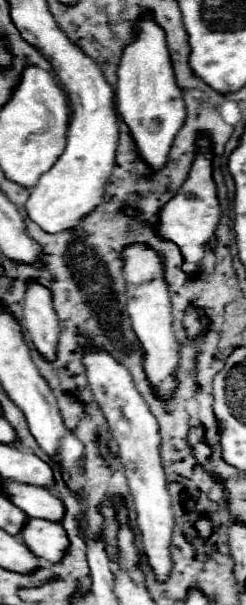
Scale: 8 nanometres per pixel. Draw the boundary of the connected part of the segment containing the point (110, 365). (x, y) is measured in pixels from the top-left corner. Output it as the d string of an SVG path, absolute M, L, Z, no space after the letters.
M88 351L84 355L84 365L86 365L86 375L88 375L94 401L102 409L106 423L110 427L110 433L114 435L118 443L118 455L124 465L128 485L130 485L130 491L136 503L138 529L142 533L144 553L156 573L156 579L166 581L170 567L172 567L168 547L170 547L174 517L170 511L170 495L166 489L166 479L164 479L164 469L162 469L162 459L160 459L162 439L160 439L158 421L150 413L146 401L136 391L128 369L116 363L106 351Z

